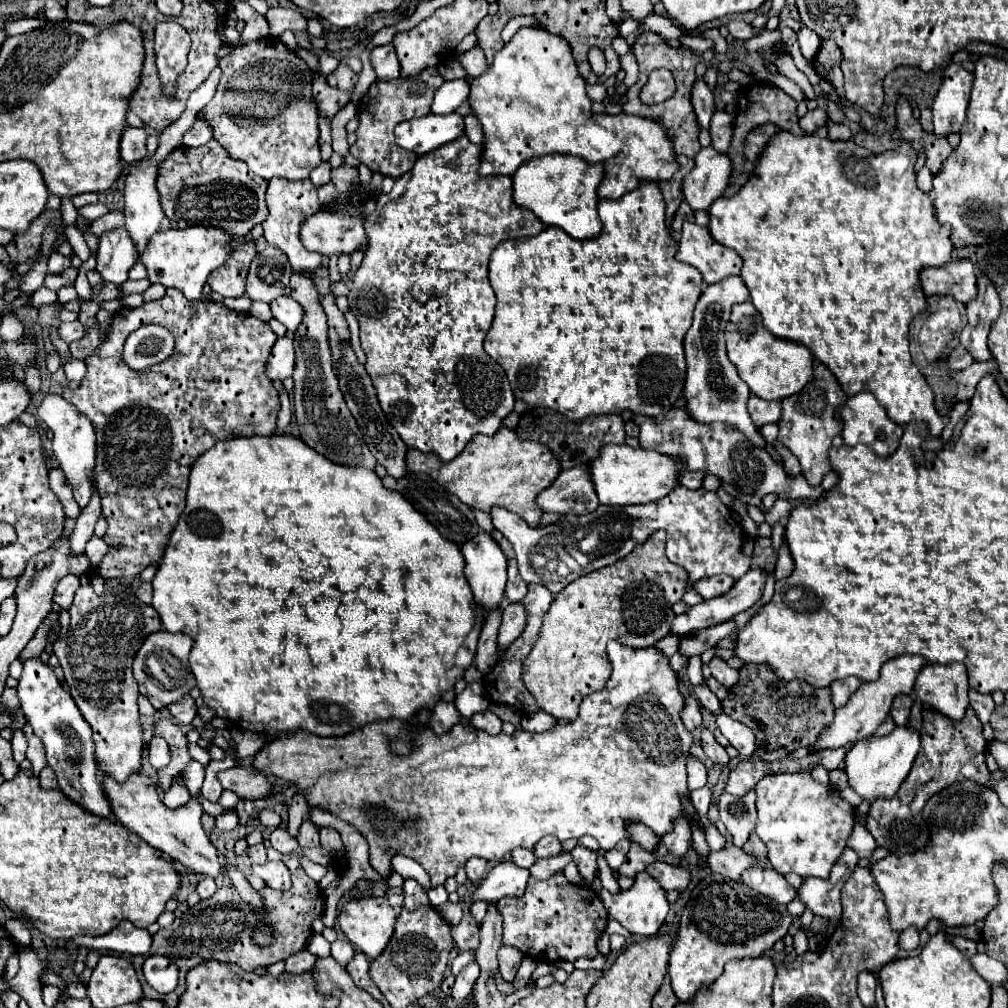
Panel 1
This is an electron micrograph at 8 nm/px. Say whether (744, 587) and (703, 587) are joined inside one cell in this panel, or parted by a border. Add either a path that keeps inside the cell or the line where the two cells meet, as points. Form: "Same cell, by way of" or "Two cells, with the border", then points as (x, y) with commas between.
Two cells, with the border (704, 599), (711, 599), (726, 594), (733, 587), (733, 584), (736, 581)

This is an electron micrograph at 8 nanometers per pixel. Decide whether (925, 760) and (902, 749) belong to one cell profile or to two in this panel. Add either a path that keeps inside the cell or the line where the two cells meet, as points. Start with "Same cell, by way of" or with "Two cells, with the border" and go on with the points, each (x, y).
Two cells, with the border (873, 801), (876, 799), (891, 799), (898, 792), (901, 784), (907, 778), (917, 754), (919, 754), (922, 748), (920, 730)

